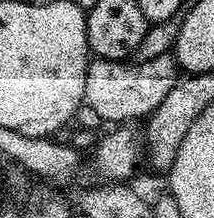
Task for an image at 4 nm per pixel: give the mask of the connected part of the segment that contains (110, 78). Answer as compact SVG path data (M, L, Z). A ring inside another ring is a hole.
M170 53L159 58L148 59L147 62L131 63L125 61L91 60L86 69L84 79L84 104L93 107L100 114L103 123L134 123L156 112L160 103L168 96L168 91L174 89L174 84L180 80L178 62ZM132 64L132 65L130 65Z

